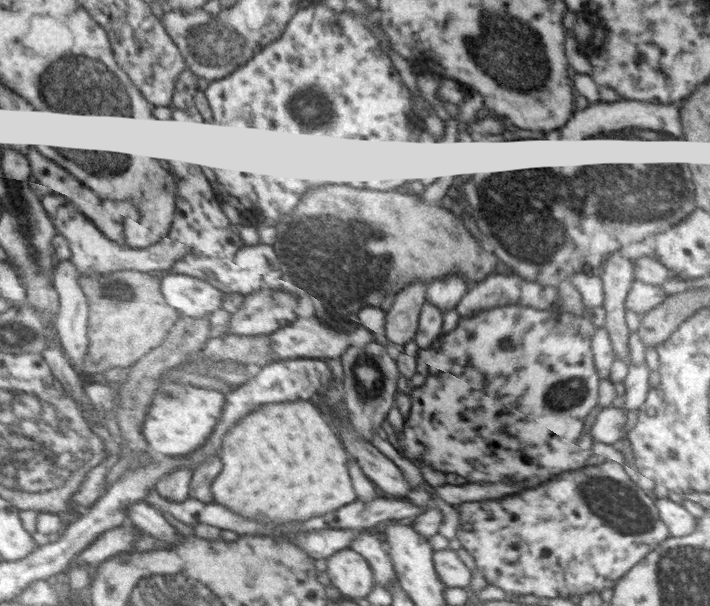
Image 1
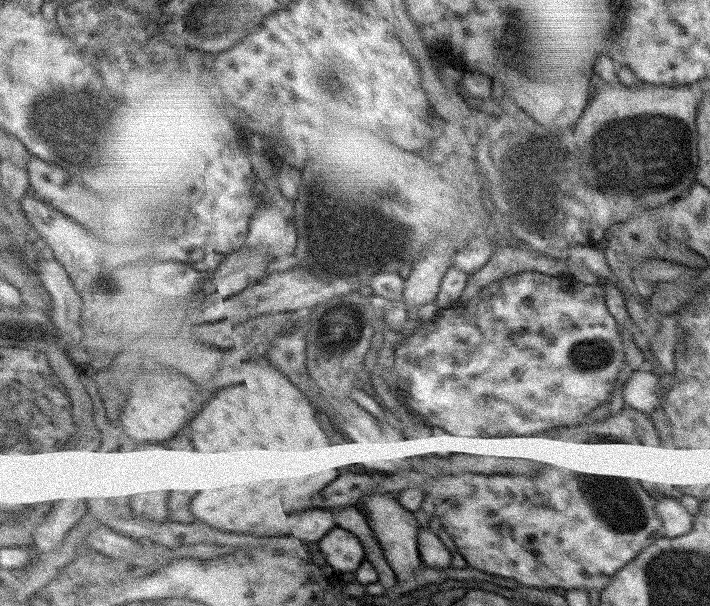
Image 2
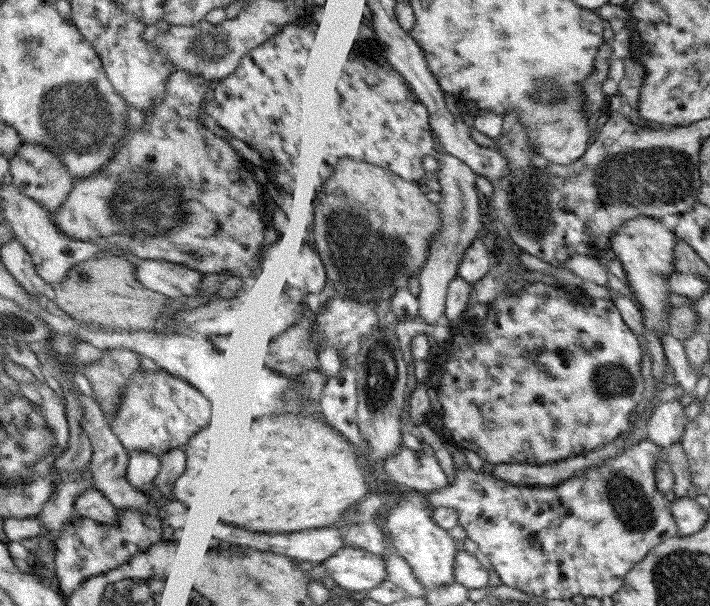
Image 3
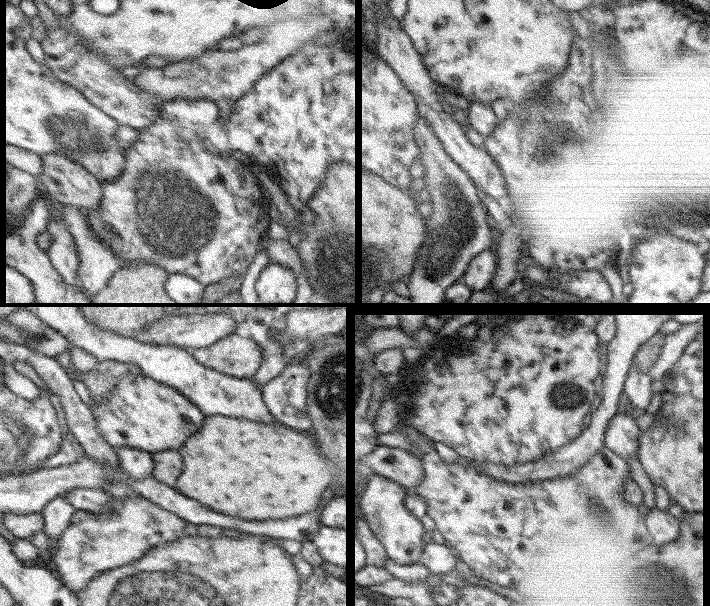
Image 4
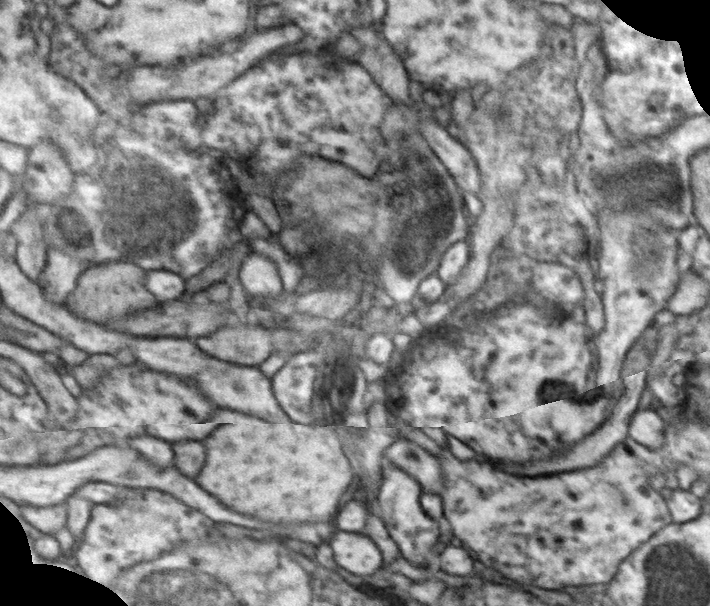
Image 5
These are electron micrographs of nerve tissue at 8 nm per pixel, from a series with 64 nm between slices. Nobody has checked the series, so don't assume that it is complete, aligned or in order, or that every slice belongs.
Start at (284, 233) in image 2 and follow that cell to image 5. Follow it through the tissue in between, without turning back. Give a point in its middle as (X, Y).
(260, 278)

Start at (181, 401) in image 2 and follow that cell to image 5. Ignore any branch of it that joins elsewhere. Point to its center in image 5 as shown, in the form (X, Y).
(134, 402)

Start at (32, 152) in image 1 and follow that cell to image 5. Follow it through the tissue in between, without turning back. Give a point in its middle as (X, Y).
(50, 180)

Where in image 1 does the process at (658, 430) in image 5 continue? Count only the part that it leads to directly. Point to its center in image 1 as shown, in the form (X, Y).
(608, 427)

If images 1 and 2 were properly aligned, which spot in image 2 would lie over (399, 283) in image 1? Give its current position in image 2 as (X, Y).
(423, 254)

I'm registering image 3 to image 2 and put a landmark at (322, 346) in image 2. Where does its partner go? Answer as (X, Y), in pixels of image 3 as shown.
(369, 389)

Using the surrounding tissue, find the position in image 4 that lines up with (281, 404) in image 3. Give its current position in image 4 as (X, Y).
(224, 401)

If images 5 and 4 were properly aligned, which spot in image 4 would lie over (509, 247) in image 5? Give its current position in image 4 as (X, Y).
(536, 255)

